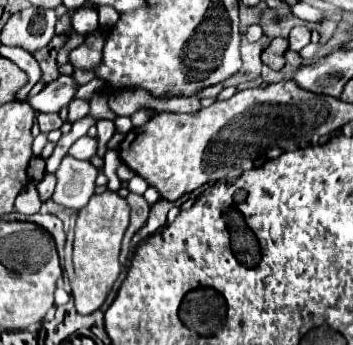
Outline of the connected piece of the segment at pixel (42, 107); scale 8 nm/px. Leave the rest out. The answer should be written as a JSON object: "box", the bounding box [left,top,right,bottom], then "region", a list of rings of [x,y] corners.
{"box":[28,76,78,112],"region":[[[60,76],[52,84],[48,84],[40,94],[28,98],[28,104],[38,112],[56,112],[62,106],[68,106],[74,94],[78,92],[78,82],[74,76]]]}

